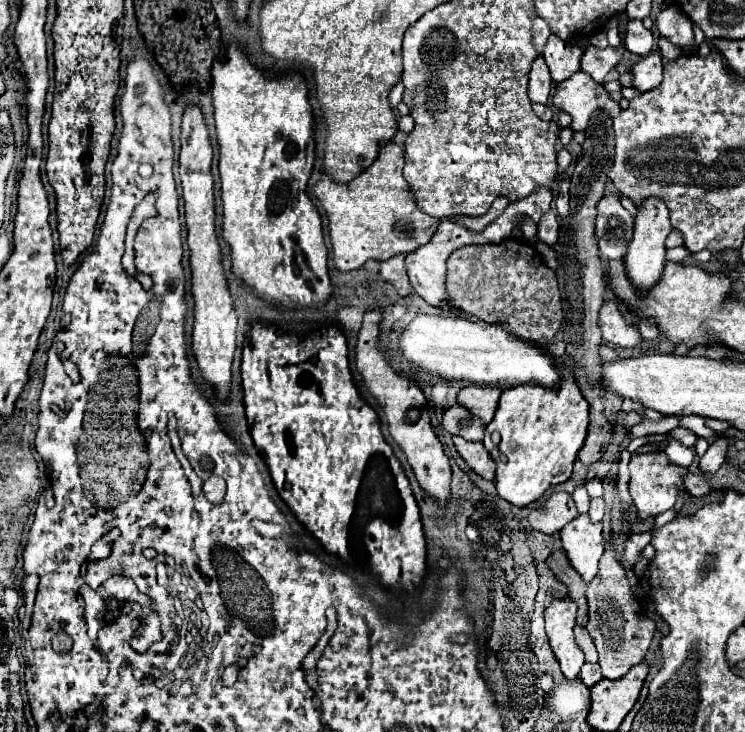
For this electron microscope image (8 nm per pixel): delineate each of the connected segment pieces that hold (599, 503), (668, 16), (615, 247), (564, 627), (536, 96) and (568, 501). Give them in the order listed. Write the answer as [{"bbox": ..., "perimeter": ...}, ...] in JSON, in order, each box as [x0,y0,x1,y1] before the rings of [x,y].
[{"bbox":[588,498,604,522],"perimeter":[[[592,498],[588,514],[590,514],[590,520],[602,522],[602,516],[604,516],[604,498]]]},{"bbox":[656,6,694,48],"perimeter":[[[674,6],[662,10],[658,14],[656,26],[658,26],[658,34],[662,38],[670,40],[674,46],[678,46],[678,48],[694,48],[692,22],[682,10],[678,10]]]},{"bbox":[596,194,634,262],"perimeter":[[[606,194],[598,202],[596,236],[604,262],[626,256],[626,248],[634,230],[630,212],[620,204],[618,194]]]},{"bbox":[546,598,584,678],"perimeter":[[[570,598],[554,600],[546,608],[546,634],[550,646],[560,662],[560,670],[566,678],[578,678],[580,668],[584,664],[584,654],[574,640],[574,618],[576,618],[576,604]]]},{"bbox":[528,56,552,104],"perimeter":[[[538,56],[530,70],[530,82],[528,82],[530,100],[546,104],[551,95],[552,83],[548,66],[542,56]]]},{"bbox":[528,492,578,534],"perimeter":[[[554,492],[544,506],[530,510],[528,522],[534,530],[540,530],[544,534],[560,532],[570,520],[578,516],[574,500],[568,492]]]}]

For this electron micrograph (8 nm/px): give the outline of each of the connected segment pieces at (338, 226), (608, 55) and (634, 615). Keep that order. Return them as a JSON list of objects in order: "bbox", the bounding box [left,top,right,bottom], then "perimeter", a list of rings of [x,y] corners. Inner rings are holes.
[{"bbox":[312,142,440,272],"perimeter":[[[382,142],[378,160],[366,172],[362,172],[362,176],[358,176],[358,178],[354,178],[354,180],[350,180],[346,184],[338,184],[336,180],[324,176],[314,186],[312,192],[316,194],[316,198],[320,200],[322,208],[326,210],[326,214],[330,218],[330,238],[334,240],[334,262],[336,262],[336,268],[340,272],[356,270],[370,258],[388,260],[398,252],[410,254],[416,248],[424,246],[432,238],[432,234],[436,232],[436,228],[440,224],[440,218],[434,218],[434,216],[422,212],[416,206],[416,198],[410,192],[410,184],[406,182],[406,178],[402,174],[404,164],[406,164],[404,158],[406,156],[404,156],[402,146],[398,146],[394,142]]]},{"bbox":[580,44,624,82],"perimeter":[[[624,44],[614,50],[614,48],[604,48],[604,50],[598,50],[594,46],[588,46],[584,50],[584,56],[582,56],[582,66],[580,70],[590,74],[596,82],[604,82],[604,76],[618,64],[620,56],[624,52]]]},{"bbox":[586,540,656,680],"perimeter":[[[612,540],[600,558],[600,572],[592,578],[592,582],[586,588],[586,598],[588,598],[588,616],[590,616],[586,630],[590,632],[598,648],[600,654],[598,664],[602,668],[602,674],[604,678],[610,680],[622,678],[632,666],[644,660],[644,654],[656,634],[656,624],[644,614],[638,602],[634,602],[626,568]]]}]

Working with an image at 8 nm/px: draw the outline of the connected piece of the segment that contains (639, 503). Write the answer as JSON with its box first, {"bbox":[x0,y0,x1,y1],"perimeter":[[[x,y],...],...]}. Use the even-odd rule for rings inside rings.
{"bbox":[630,452,688,520],"perimeter":[[[648,452],[648,454],[634,454],[630,460],[630,496],[632,502],[638,510],[638,518],[640,520],[648,520],[654,518],[670,508],[674,508],[678,492],[684,494],[684,498],[688,496],[688,490],[684,486],[684,478],[688,474],[688,468],[684,466],[676,466],[668,460],[668,456],[664,452]]]}

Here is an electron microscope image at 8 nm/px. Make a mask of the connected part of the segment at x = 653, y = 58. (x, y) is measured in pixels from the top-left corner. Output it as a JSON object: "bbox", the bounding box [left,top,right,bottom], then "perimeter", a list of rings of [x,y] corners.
{"bbox":[630,52,662,92],"perimeter":[[[650,52],[638,64],[630,68],[632,74],[632,88],[638,92],[648,92],[662,82],[662,60],[660,52]]]}

